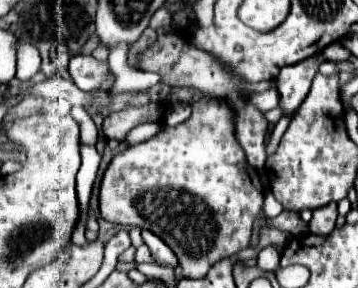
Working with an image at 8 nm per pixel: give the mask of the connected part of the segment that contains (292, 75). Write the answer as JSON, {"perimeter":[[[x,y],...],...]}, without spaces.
{"perimeter":[[[318,53],[314,57],[308,57],[296,65],[284,67],[280,71],[280,75],[276,77],[276,87],[280,91],[282,103],[280,107],[284,109],[284,113],[296,111],[300,107],[300,103],[306,99],[308,91],[310,91],[310,83],[318,71],[318,65],[324,61],[324,57]]]}

